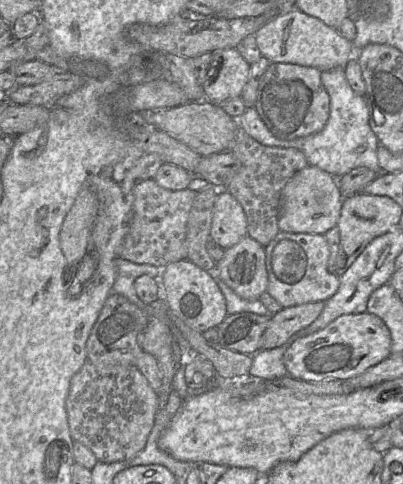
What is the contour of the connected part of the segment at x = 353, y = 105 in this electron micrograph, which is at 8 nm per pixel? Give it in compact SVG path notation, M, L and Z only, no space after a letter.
M342 67L321 71L321 82L330 98L330 114L325 127L320 132L290 141L281 140L268 130L254 106L246 108L237 118L238 126L262 145L296 148L302 151L309 165L319 167L335 178L340 178L358 167L367 167L378 174L385 173L382 172L378 162L379 140L369 125L366 97L351 88Z

